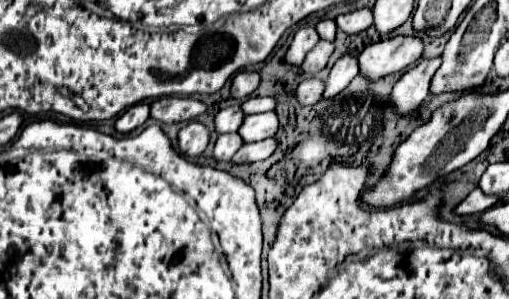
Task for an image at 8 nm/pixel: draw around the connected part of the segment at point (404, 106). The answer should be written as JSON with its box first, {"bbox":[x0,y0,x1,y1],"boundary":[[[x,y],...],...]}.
{"bbox":[391,58,441,116],"boundary":[[[441,58],[421,60],[415,68],[409,68],[393,86],[391,102],[397,116],[409,116],[429,94],[429,82],[435,74]]]}

